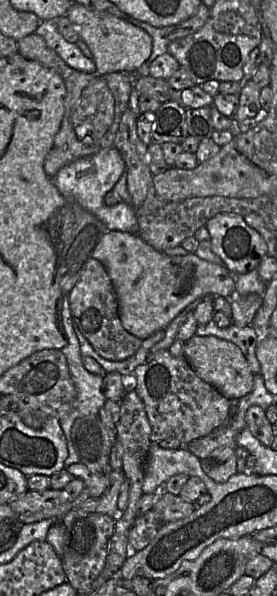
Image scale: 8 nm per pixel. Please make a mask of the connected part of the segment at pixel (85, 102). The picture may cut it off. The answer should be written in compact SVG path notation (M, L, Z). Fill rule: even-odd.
M36 33L29 34L17 41L18 53L24 58L35 60L42 65L57 72L64 80L66 86L65 110L61 126L55 135L53 146L44 161L45 173L54 177L57 172L71 162L96 154L102 149L114 147L114 139L119 128L123 113L129 108L130 93L134 86L134 79L137 74L127 74L123 72L112 72L105 76L97 73L85 73L76 70L65 63L65 61L47 44L44 38Z

